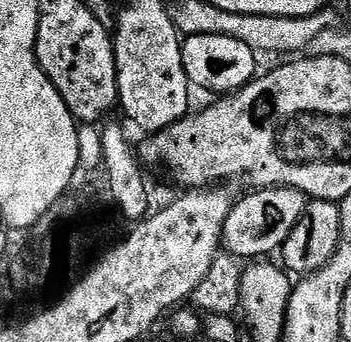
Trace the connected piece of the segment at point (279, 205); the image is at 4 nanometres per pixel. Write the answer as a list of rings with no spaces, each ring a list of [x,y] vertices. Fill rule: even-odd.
[[[263,188],[249,190],[240,201],[234,203],[227,214],[221,231],[221,242],[226,253],[253,262],[258,258],[269,258],[283,246],[287,234],[295,230],[299,218],[305,213],[307,198],[294,188]]]

